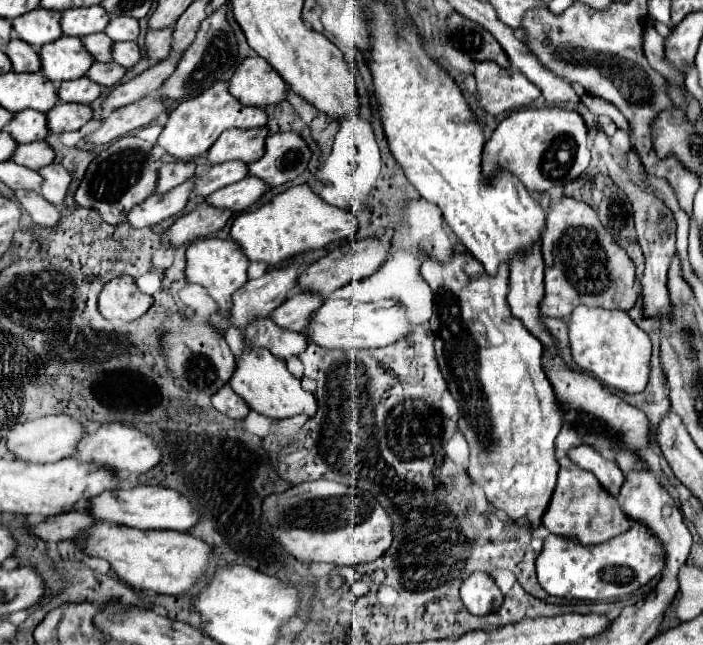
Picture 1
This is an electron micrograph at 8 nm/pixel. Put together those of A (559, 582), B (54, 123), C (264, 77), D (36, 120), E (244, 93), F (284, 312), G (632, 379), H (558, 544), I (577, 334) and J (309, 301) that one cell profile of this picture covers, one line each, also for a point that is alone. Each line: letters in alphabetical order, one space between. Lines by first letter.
A H
B
C E
D
F J
G I

